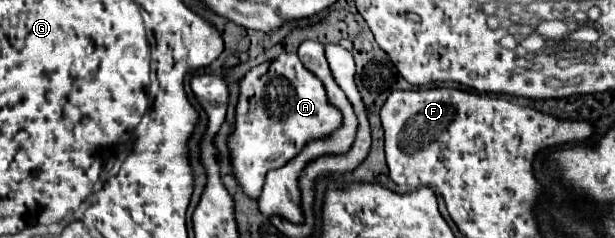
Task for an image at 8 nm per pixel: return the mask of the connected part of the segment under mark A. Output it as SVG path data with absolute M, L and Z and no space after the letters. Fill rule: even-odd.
M283 53L271 63L253 67L241 81L237 125L229 135L231 163L243 191L257 199L265 173L285 165L311 139L327 137L341 125L341 113L329 107L323 83L309 73L297 53Z

